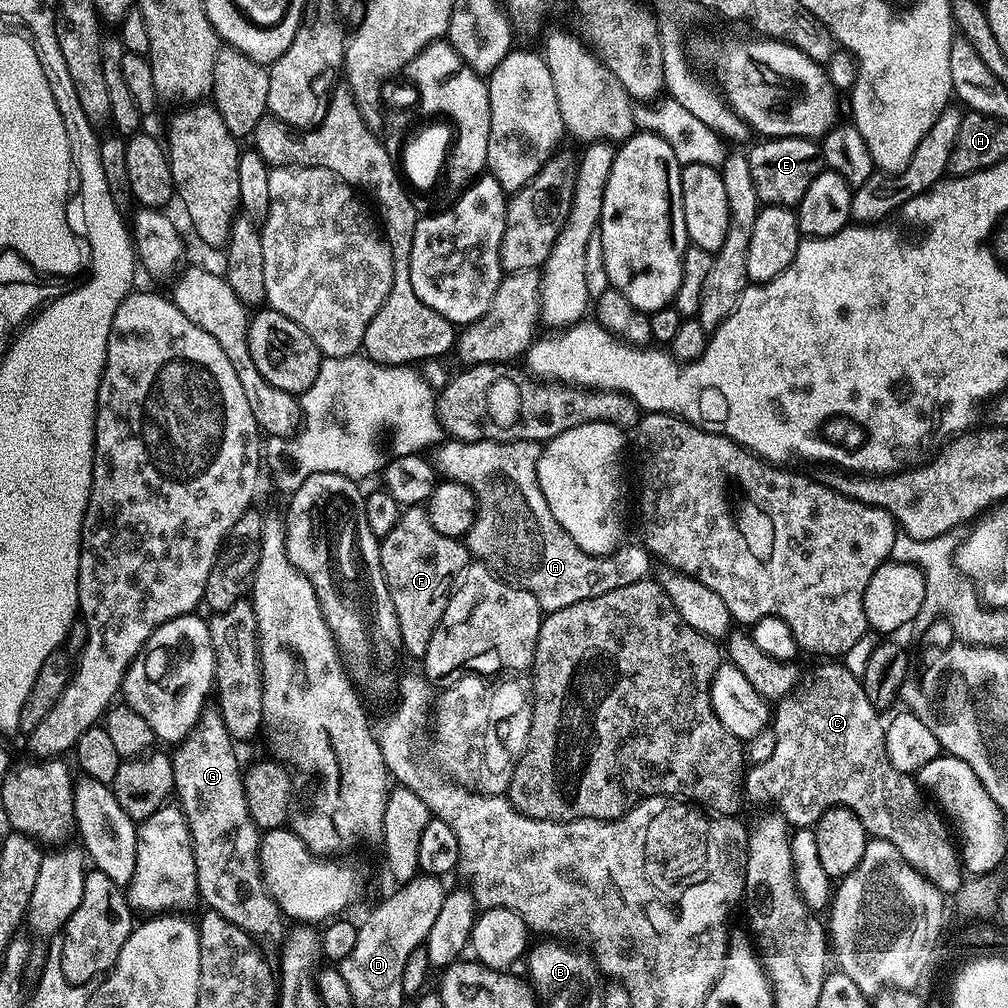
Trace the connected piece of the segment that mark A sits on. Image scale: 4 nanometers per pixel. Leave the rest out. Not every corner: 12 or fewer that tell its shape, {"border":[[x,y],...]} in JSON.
{"border":[[539,443],[435,449],[476,499],[469,553],[544,614],[645,579],[639,543],[591,556],[538,486]]}

